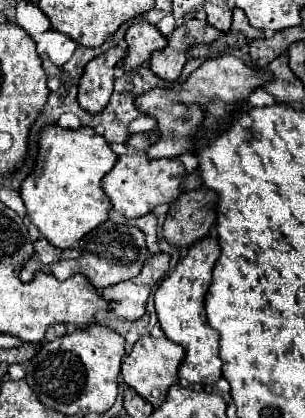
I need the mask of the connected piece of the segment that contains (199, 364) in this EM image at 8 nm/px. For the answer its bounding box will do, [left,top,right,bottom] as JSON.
[155,236,221,386]

